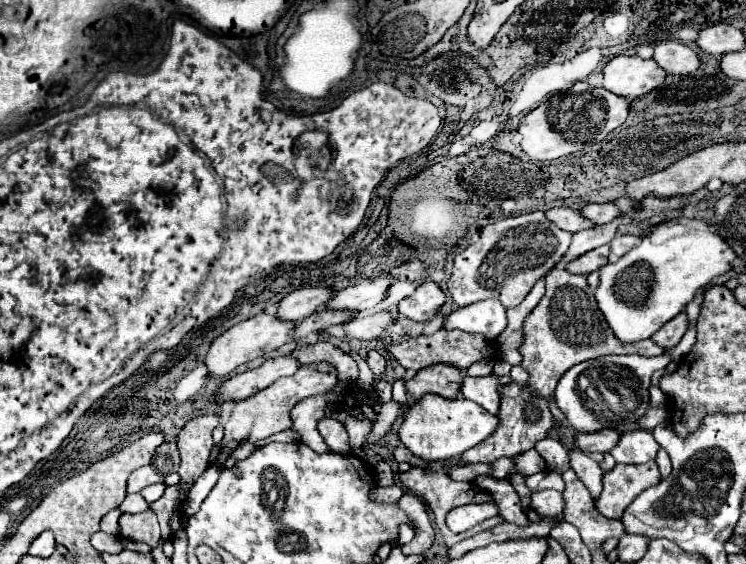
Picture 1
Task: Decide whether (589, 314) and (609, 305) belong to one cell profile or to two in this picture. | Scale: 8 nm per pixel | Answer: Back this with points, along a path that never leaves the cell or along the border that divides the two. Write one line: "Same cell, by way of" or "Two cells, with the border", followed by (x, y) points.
Two cells, with the border (595, 290), (594, 296), (596, 297), (598, 308), (606, 319), (611, 333), (621, 343), (639, 342), (640, 340), (651, 338)

